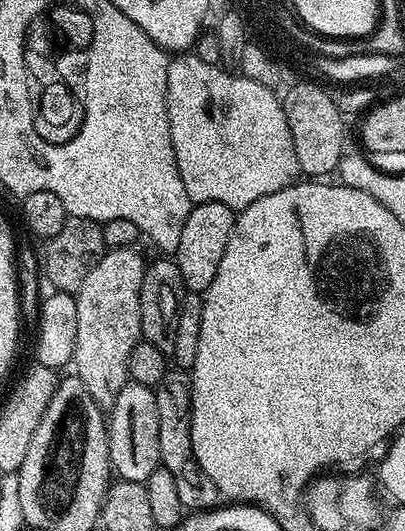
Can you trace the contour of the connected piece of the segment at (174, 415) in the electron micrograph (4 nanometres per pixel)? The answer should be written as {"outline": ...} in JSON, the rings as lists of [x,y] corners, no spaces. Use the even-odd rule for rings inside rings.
{"outline":[[[181,370],[166,371],[165,377],[155,389],[155,410],[159,410],[159,454],[160,467],[171,470],[175,477],[175,487],[179,502],[186,510],[208,510],[218,507],[222,499],[221,491],[201,472],[193,459],[191,446],[191,414],[193,413],[193,386],[190,377]]]}

